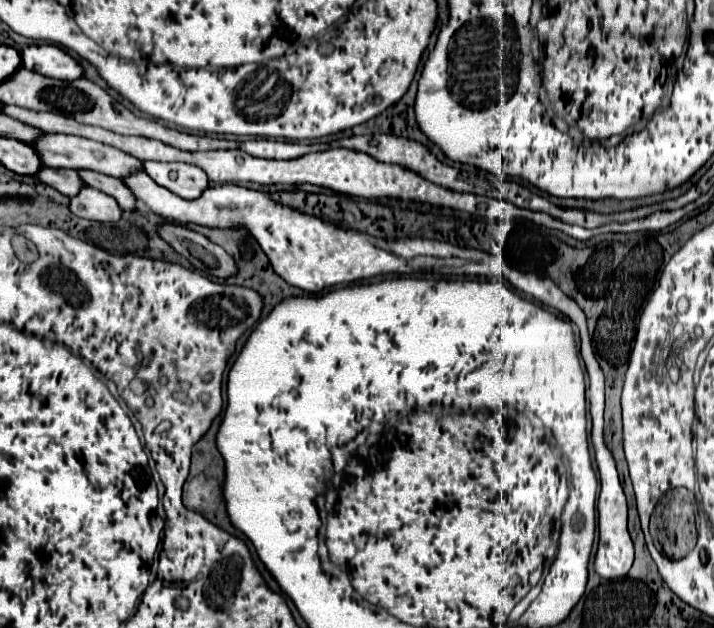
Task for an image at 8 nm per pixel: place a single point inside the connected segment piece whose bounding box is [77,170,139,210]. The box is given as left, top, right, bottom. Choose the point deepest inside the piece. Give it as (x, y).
(108, 184)

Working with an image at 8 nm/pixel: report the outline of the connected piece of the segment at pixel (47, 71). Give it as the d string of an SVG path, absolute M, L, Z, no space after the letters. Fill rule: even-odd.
M53 44L25 46L21 50L21 64L27 70L33 70L55 80L75 80L83 74L81 66L67 52Z

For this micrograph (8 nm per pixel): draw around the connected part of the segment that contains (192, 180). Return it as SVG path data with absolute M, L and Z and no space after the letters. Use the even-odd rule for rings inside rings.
M147 160L143 162L143 168L159 186L165 186L173 194L187 200L197 198L209 186L207 174L193 164Z

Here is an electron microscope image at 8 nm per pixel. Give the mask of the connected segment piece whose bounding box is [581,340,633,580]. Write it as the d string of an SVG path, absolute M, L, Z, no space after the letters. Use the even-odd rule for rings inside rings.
M583 340L583 348L581 348L581 356L587 368L587 376L589 376L589 412L591 412L591 420L593 420L593 428L591 428L591 442L595 448L595 462L597 462L597 470L599 470L599 480L601 480L601 492L599 492L599 500L597 500L597 514L599 514L599 546L595 552L595 560L593 560L593 570L601 576L601 578L621 578L629 572L631 564L633 564L633 542L629 538L627 532L627 500L623 494L623 488L619 484L617 478L617 470L615 470L615 460L611 456L611 452L605 448L603 442L603 372L595 360L593 348L591 344L585 344Z

